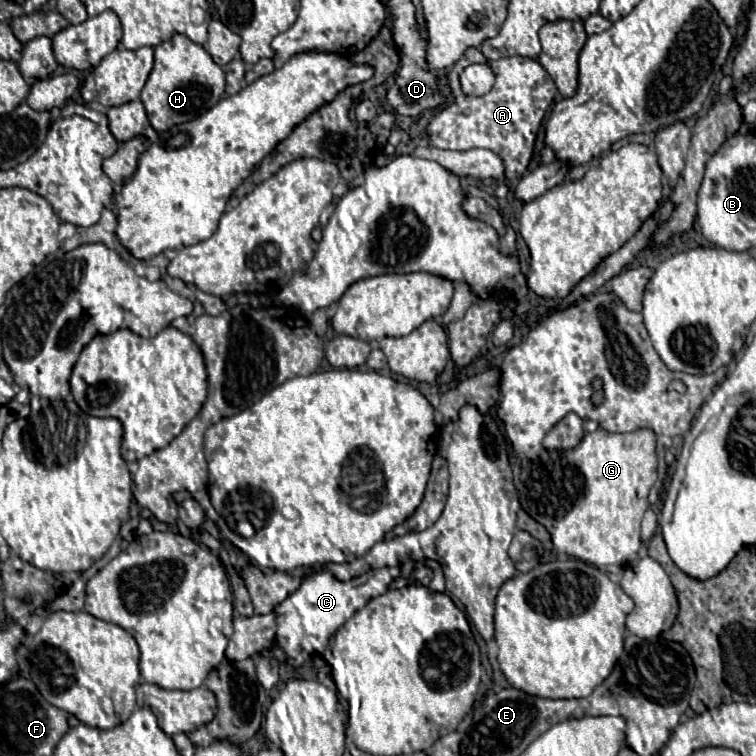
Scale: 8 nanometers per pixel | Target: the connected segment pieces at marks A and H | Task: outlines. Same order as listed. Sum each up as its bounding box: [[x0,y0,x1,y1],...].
[[426,48,558,180],[140,34,224,132]]

